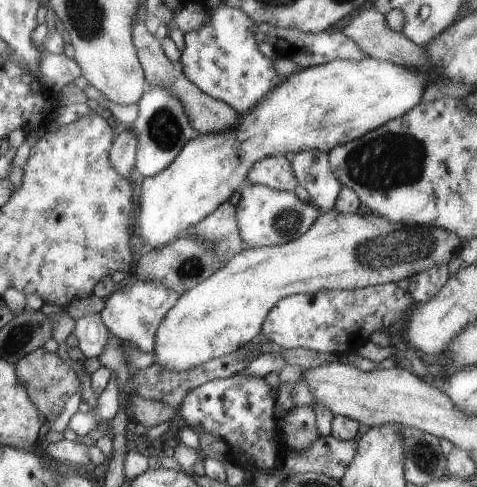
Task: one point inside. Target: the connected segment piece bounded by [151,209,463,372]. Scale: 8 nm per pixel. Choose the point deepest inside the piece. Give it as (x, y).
(221, 314)

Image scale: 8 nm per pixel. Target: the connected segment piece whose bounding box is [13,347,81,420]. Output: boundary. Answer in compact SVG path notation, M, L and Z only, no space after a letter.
M43 347L19 358L13 364L13 370L17 382L25 388L27 398L33 402L38 413L43 414L47 420L56 419L67 398L81 388L75 372L65 362L62 362L56 353L50 354Z

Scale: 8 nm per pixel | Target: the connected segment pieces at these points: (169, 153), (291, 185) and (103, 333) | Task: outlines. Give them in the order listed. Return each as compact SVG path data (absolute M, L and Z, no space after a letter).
M145 87L143 95L137 102L137 107L137 116L128 126L137 140L134 168L143 177L154 176L171 164L179 150L191 138L197 137L198 133L191 128L189 118L185 114L179 98L175 98L167 88Z
M279 156L277 158L264 157L257 160L247 174L245 179L250 184L267 186L277 191L293 191L298 186L290 166L289 156Z
M98 314L84 315L75 319L71 334L77 340L77 349L85 356L85 359L98 358L108 338L113 337Z

